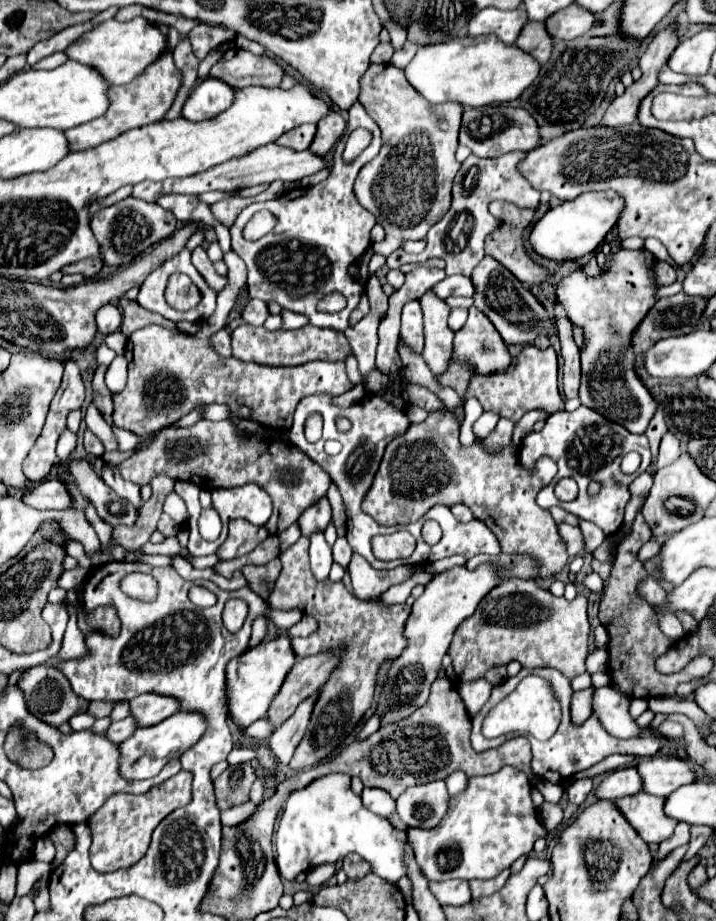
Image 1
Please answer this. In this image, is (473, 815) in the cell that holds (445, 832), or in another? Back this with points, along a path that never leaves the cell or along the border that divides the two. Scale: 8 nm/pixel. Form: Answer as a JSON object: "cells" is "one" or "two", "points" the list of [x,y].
{"cells":"one","points":[[463,816]]}

